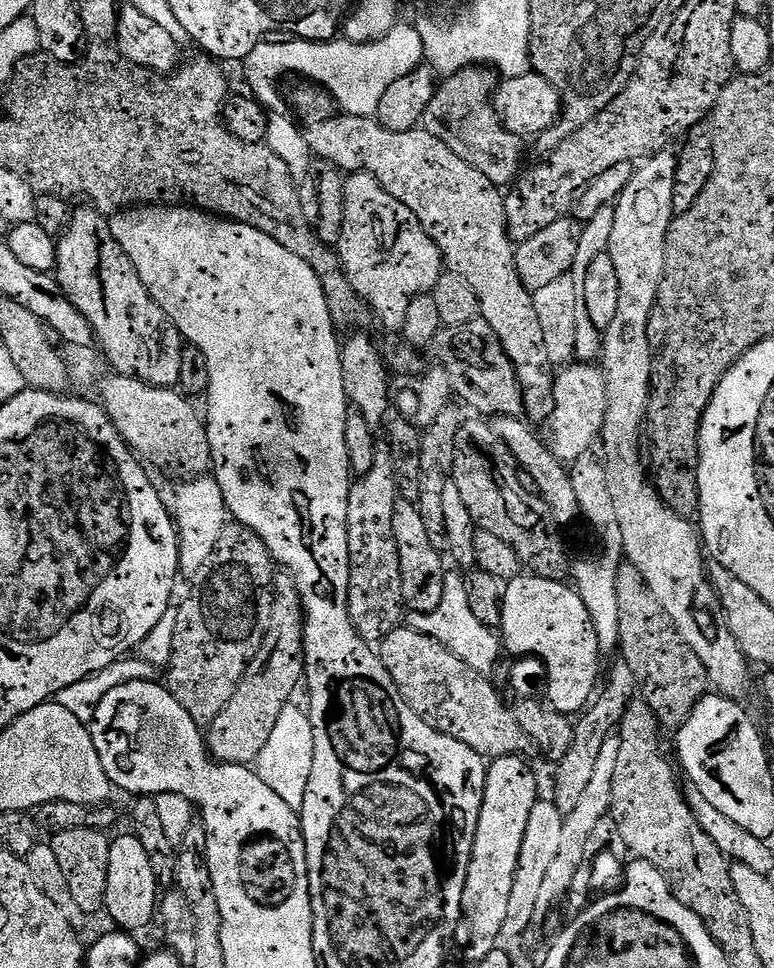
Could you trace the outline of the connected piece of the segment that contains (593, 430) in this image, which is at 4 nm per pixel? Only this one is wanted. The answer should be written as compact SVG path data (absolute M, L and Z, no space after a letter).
M576 362L563 369L556 376L554 386L554 410L550 417L552 453L560 460L577 460L600 439L600 432L606 422L608 405L608 378L603 367L592 362Z

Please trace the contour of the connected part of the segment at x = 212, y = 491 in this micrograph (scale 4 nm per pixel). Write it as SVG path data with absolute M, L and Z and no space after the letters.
M205 474L195 478L189 478L183 482L177 483L176 501L171 501L170 508L174 513L174 519L180 534L180 576L194 578L204 569L206 558L214 554L214 546L218 546L218 537L221 536L222 530L230 523L228 507L222 498L222 486L211 475Z

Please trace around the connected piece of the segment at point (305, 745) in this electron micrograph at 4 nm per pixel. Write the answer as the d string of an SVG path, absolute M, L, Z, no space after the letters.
M295 703L287 704L282 710L282 715L278 717L278 722L274 725L274 734L270 734L270 742L266 742L266 747L260 752L258 761L258 771L262 782L290 806L290 810L300 813L302 802L306 798L306 786L310 786L310 770L314 770L314 726L310 722L307 711L303 707L296 708Z

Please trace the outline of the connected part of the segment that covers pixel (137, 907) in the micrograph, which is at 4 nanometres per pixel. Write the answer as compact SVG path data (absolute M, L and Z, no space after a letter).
M133 834L120 836L110 843L110 874L106 874L106 898L103 911L120 930L144 928L158 916L158 885L145 847Z

